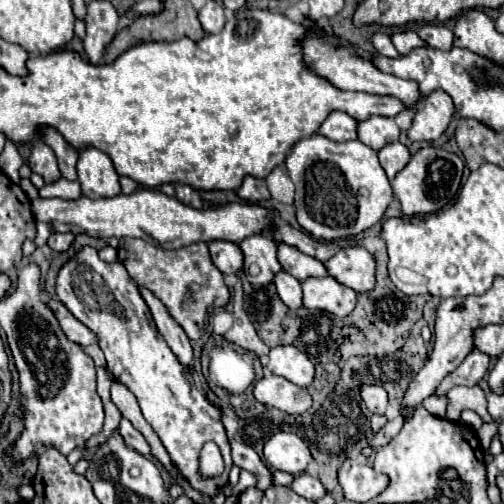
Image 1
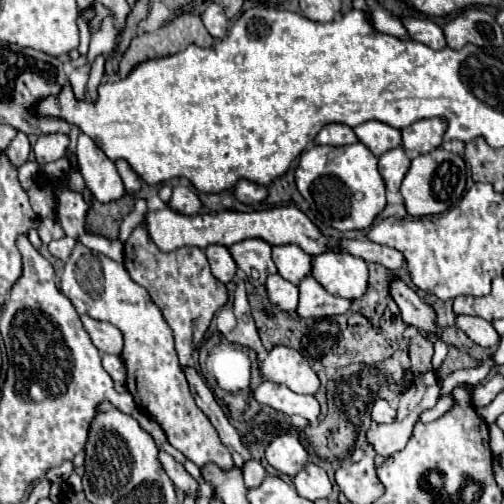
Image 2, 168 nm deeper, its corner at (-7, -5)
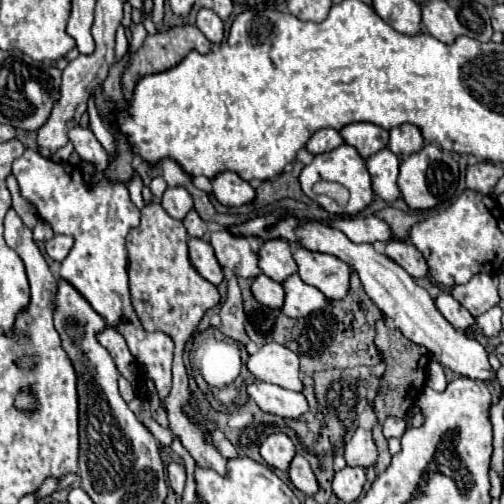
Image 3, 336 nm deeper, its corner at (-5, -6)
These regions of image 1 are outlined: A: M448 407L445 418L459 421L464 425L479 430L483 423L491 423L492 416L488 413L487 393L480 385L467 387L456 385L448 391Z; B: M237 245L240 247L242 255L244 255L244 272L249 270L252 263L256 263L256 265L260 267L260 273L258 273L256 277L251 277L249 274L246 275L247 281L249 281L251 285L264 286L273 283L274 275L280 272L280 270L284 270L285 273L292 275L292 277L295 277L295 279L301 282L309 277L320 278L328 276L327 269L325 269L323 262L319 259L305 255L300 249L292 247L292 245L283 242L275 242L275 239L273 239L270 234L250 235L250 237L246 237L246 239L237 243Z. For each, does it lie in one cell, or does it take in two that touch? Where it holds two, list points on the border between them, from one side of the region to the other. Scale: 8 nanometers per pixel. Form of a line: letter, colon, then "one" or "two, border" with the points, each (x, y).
A: two, border (459, 420), (459, 415), (466, 408), (470, 408), (483, 422)
B: two, border (277, 242), (276, 257), (282, 269)

